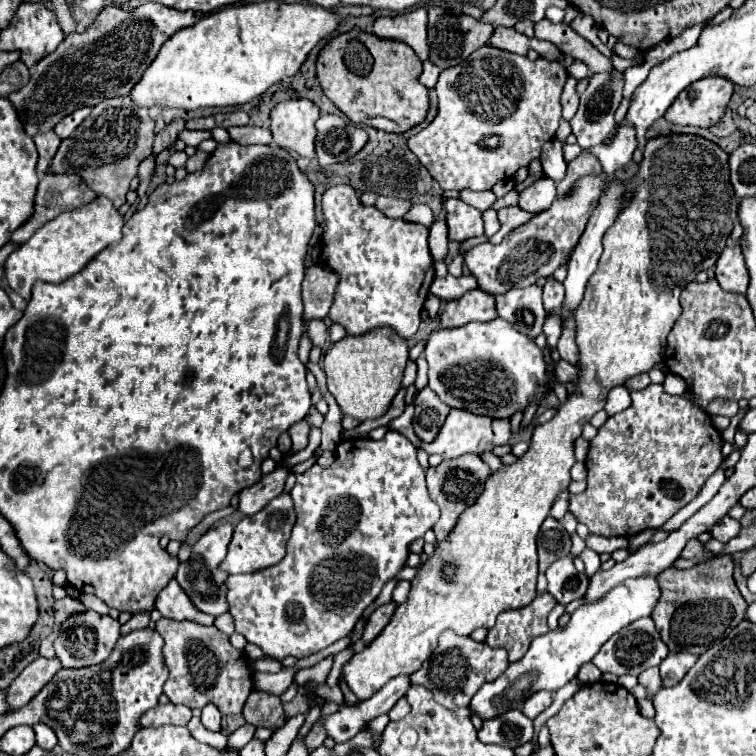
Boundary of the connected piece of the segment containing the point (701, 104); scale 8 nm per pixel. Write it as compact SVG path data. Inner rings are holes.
M708 76L692 84L692 88L680 92L664 118L682 126L692 124L710 128L726 114L732 94L732 80L724 80L722 76Z

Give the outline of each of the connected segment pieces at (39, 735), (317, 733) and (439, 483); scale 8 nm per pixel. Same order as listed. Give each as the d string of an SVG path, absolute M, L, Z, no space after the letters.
M36 724L36 726L34 726L34 732L36 732L36 744L38 744L40 748L44 748L44 750L52 750L52 748L58 744L56 734L54 734L48 726L44 726L44 724Z
M316 722L316 724L312 726L312 730L304 736L304 744L306 744L308 752L314 752L318 746L322 746L324 738L326 738L326 732L324 732L324 730L320 728L320 724Z
M466 454L466 456L460 456L456 460L444 460L440 466L428 468L428 472L426 472L428 492L430 492L430 498L438 504L438 508L442 512L440 520L434 526L438 540L444 540L452 534L452 528L456 526L460 512L464 512L464 508L472 506L476 502L476 498L484 492L484 484L486 484L490 474L492 474L492 470L488 468L488 464L476 454Z

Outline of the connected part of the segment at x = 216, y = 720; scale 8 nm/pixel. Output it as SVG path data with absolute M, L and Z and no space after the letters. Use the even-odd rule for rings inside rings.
M206 704L202 708L202 724L208 728L208 730L220 730L220 720L222 720L222 714L220 710L214 706L214 704Z

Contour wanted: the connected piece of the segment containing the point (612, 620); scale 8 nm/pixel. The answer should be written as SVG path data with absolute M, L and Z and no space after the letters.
M646 576L646 578L626 580L624 584L610 590L602 600L580 606L572 614L572 620L566 628L550 630L548 634L532 640L522 660L512 662L508 666L508 672L504 672L500 680L494 680L492 684L484 684L484 688L480 688L480 692L476 692L476 696L472 698L470 712L478 714L482 720L490 720L492 716L502 716L508 710L520 708L528 696L540 690L556 692L578 674L578 668L582 664L594 658L594 654L612 634L616 634L618 630L622 630L624 626L632 624L638 618L650 616L658 598L660 598L660 588L656 584L656 578Z

